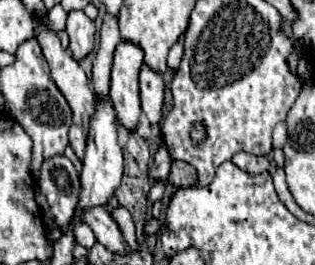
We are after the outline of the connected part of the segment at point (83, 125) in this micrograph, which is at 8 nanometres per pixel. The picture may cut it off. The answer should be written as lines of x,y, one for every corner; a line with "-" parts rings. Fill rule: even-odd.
35,19
35,37
37,37
39,43
41,43
41,49
43,49
43,55
45,55
47,63
49,63
49,67
51,67
51,77
53,77
55,85
59,87
59,91
65,95
67,103
69,103
71,109
73,109
73,125
71,125
71,129
69,129
69,145
73,147
75,155
77,155
79,159
83,159
83,155
85,155
85,145
87,145
87,133
89,133
89,119
91,119
93,107
95,107
95,93
93,93
93,89
91,89
91,85
89,85
87,75
85,75
83,69
79,67
79,63
65,53
65,49
61,47
55,31
53,31
47,23
41,23
41,21

